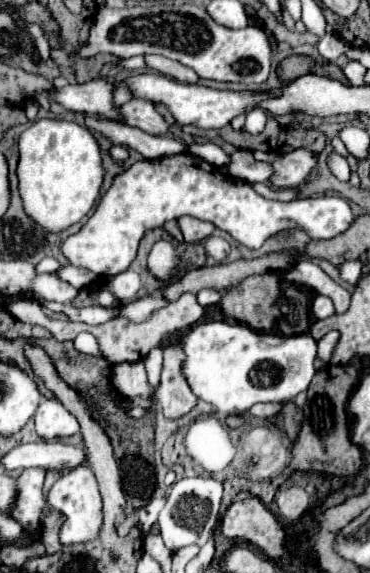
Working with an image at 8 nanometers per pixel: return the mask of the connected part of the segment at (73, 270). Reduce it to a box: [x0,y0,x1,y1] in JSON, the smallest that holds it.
[57,265,97,289]

